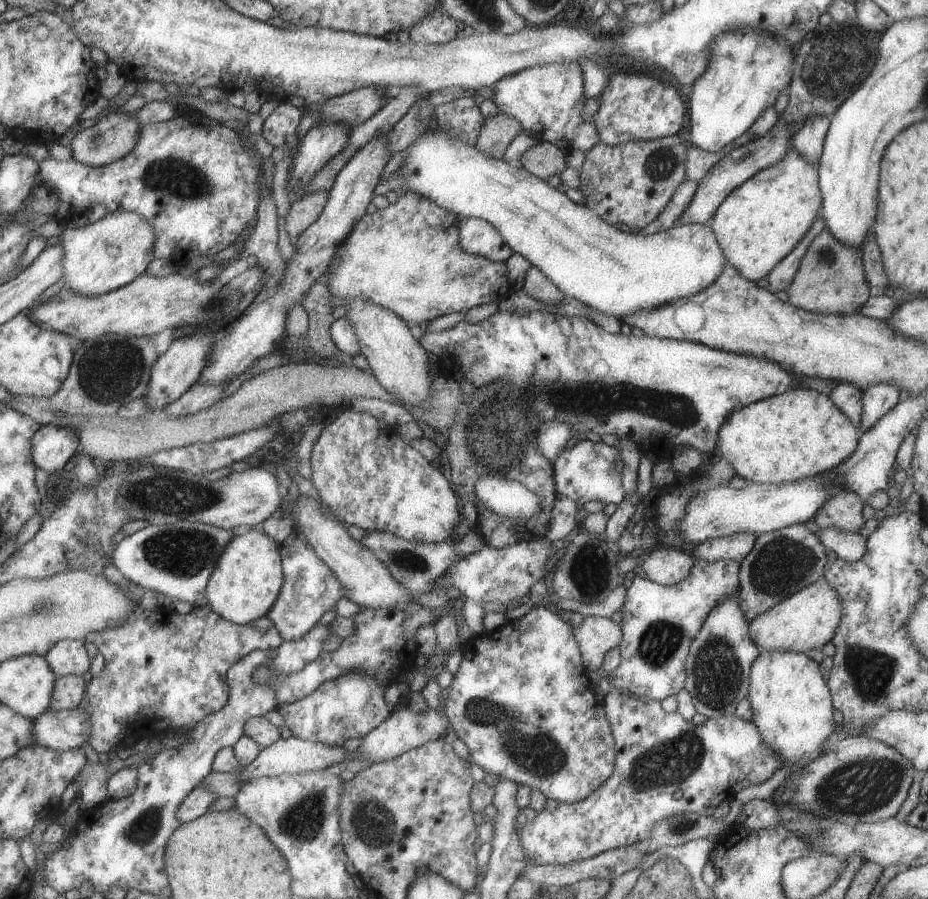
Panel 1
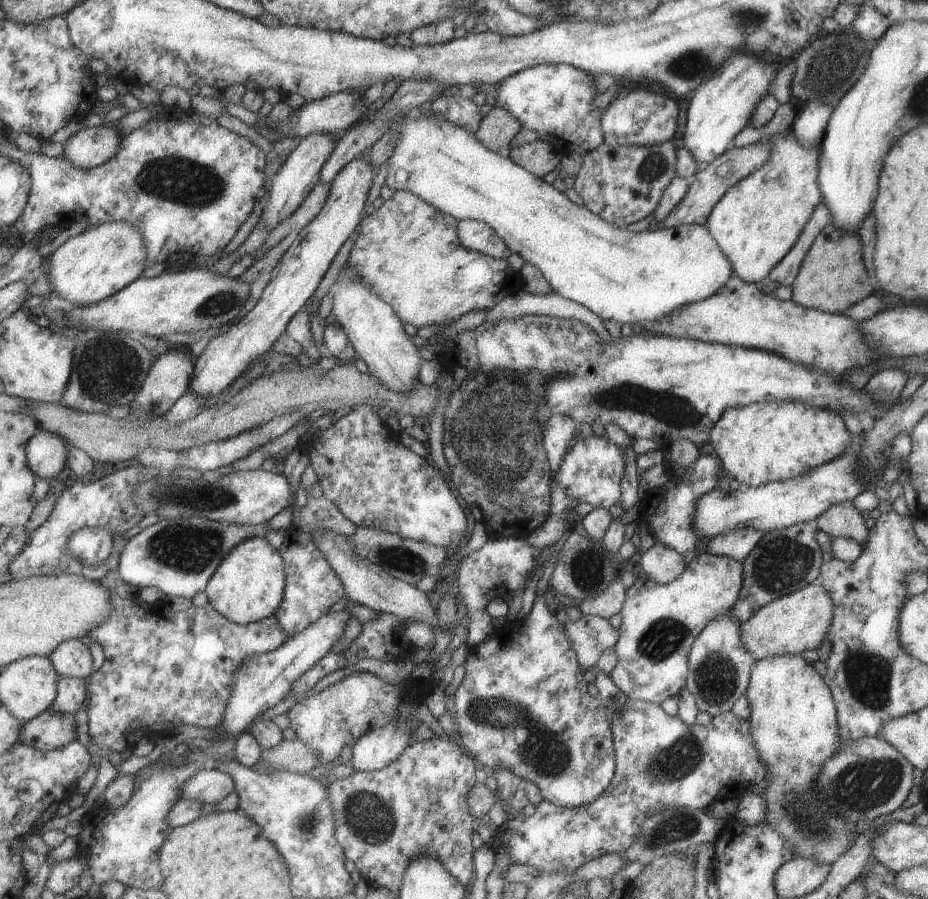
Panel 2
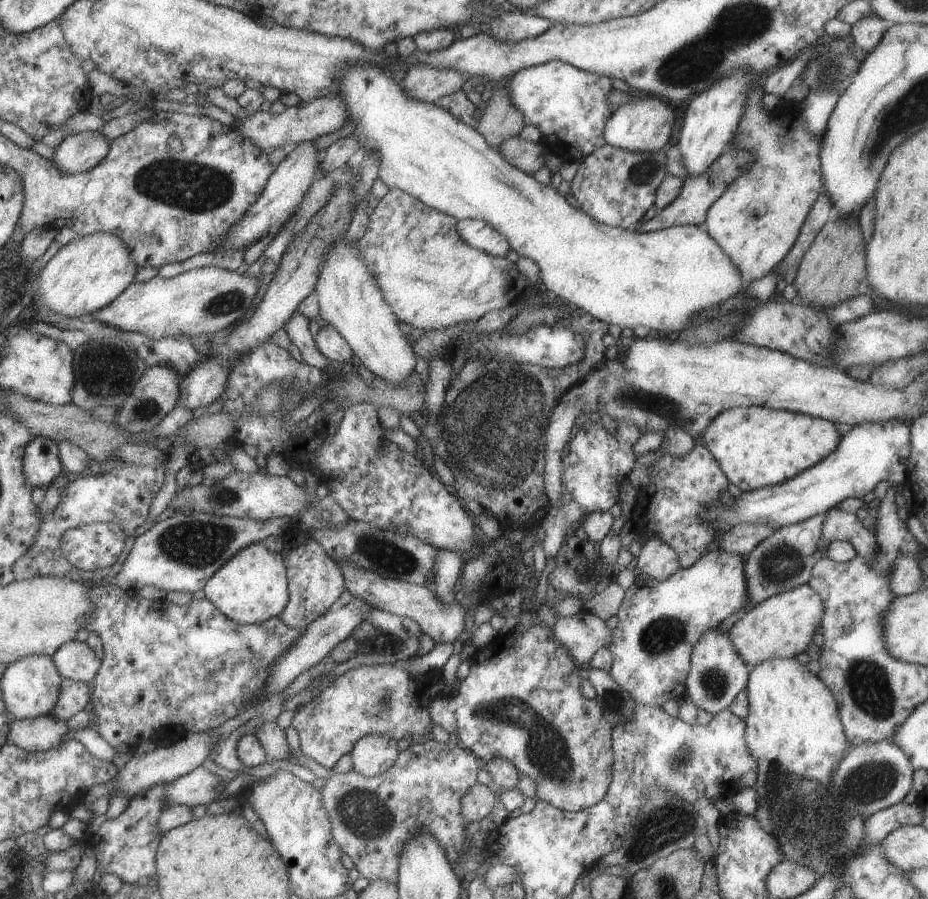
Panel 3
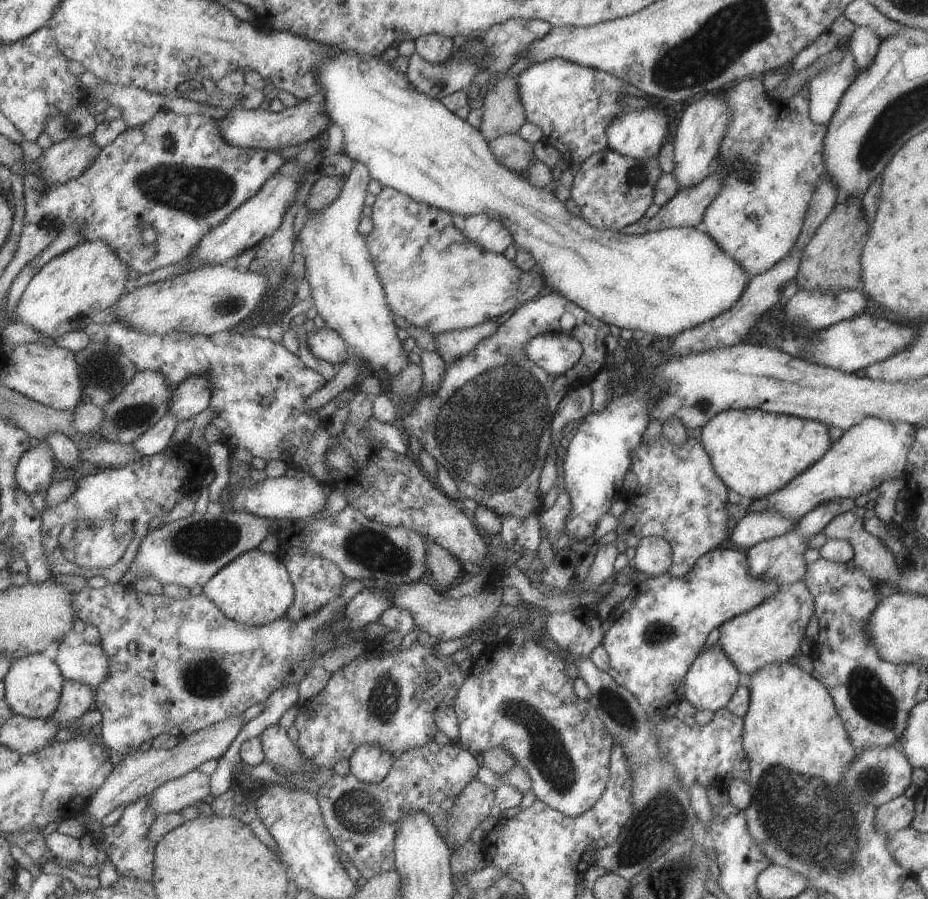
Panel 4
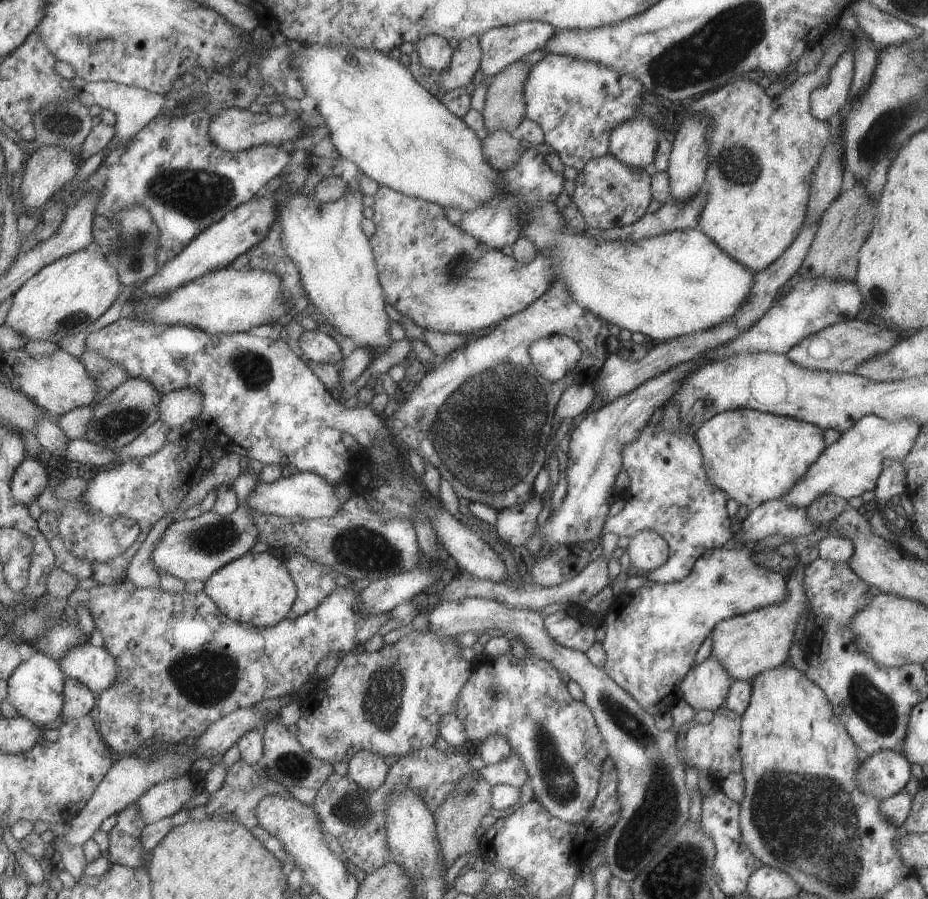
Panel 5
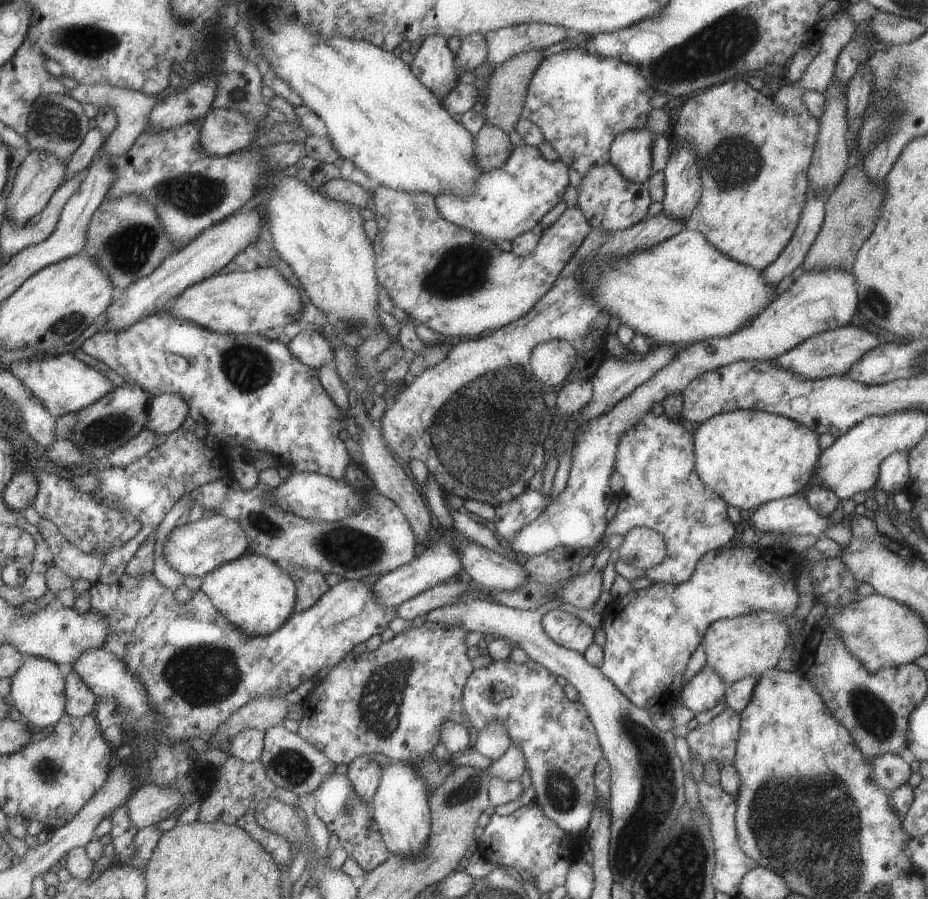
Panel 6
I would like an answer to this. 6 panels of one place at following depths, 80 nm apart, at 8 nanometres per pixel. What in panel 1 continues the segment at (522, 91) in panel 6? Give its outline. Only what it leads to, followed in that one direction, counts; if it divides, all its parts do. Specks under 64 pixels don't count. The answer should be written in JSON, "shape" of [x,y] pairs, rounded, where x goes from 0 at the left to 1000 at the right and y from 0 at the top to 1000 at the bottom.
{"shape":[[[542,127],[524,131],[511,162],[523,174],[540,177],[548,159],[561,146],[563,140],[556,131]]]}

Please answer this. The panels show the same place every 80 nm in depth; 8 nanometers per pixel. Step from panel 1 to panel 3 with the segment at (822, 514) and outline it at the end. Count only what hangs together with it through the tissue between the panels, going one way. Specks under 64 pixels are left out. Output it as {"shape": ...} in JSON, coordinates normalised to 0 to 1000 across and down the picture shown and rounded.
{"shape":[[[898,564],[890,570],[886,581],[886,596],[893,602],[913,602],[922,616],[940,624],[947,610],[938,588],[931,587],[922,571]]]}

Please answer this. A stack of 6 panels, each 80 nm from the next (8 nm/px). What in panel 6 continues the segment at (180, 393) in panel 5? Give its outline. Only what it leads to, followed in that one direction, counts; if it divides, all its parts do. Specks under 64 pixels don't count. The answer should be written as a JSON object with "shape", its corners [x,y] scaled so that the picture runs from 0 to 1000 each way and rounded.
{"shape":[[[171,438],[161,444],[158,465],[161,465],[161,469],[156,472],[156,477],[163,478],[167,485],[172,483],[181,484],[195,474],[203,474],[202,449],[199,449],[191,438]]]}

